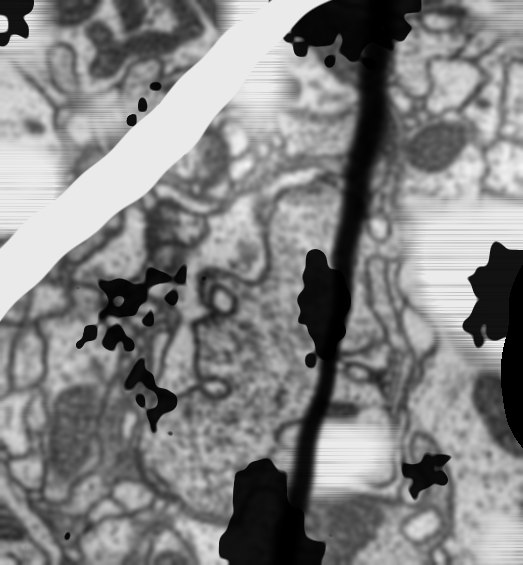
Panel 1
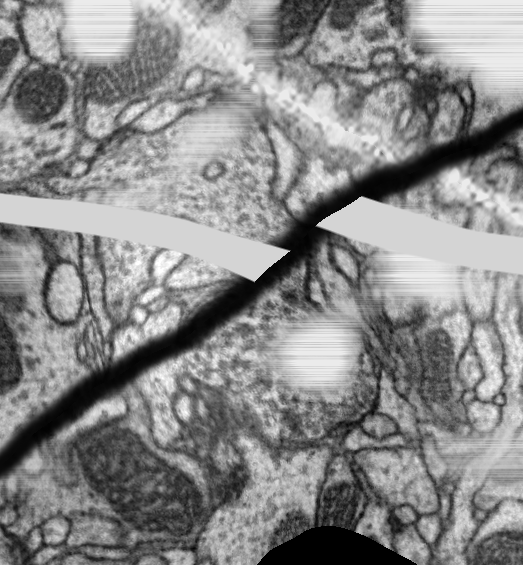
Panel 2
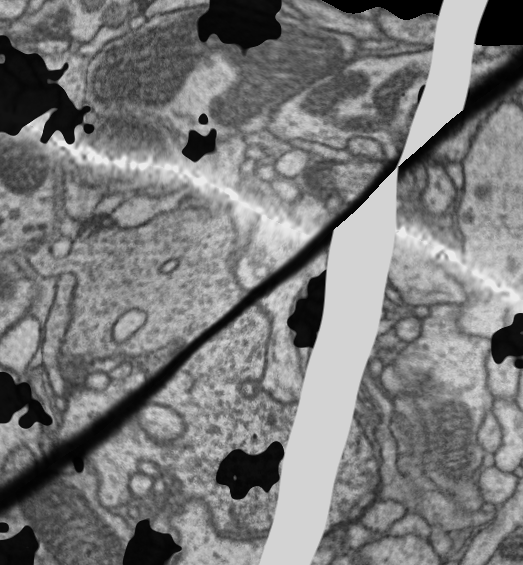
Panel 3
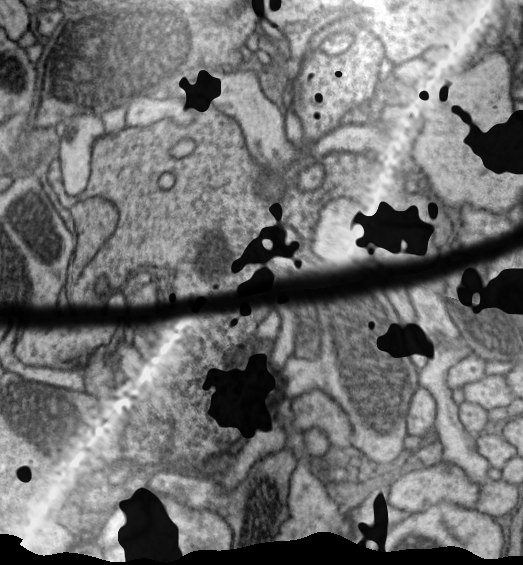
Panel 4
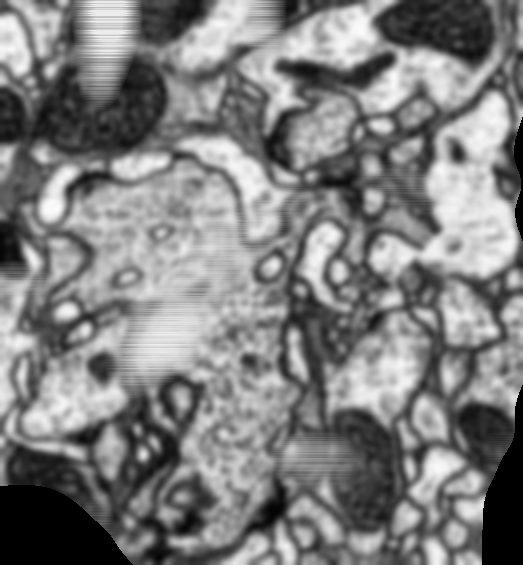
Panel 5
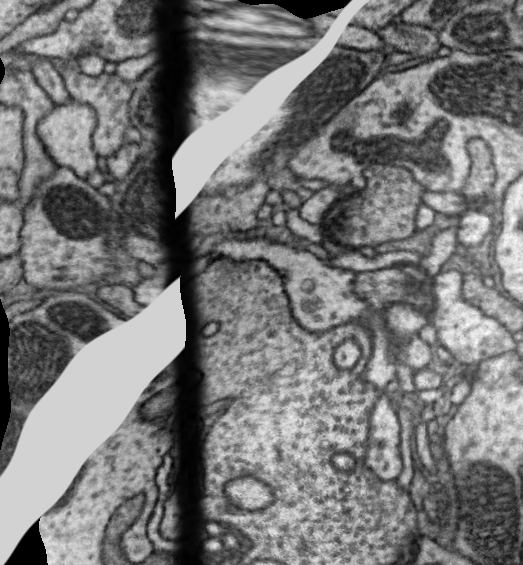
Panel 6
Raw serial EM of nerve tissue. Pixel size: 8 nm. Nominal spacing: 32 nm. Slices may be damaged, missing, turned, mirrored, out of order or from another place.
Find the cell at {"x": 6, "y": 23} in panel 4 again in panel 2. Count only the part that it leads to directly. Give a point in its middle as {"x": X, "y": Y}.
{"x": 40, "y": 23}

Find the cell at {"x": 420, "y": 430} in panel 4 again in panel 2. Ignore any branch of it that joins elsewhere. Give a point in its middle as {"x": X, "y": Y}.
{"x": 482, "y": 417}

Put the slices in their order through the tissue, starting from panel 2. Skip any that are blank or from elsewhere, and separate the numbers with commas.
2, 3, 1, 6, 5, 4

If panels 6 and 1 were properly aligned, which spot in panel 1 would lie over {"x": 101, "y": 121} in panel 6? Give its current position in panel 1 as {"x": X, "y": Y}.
{"x": 425, "y": 68}

